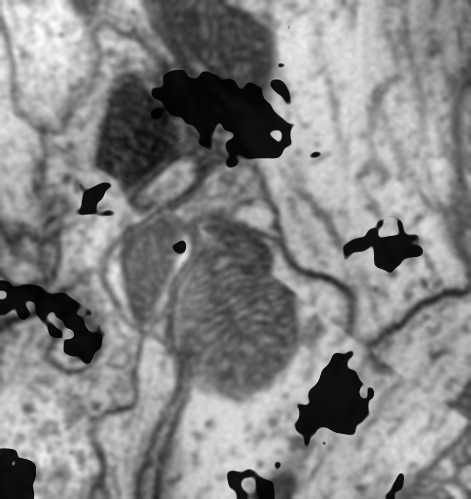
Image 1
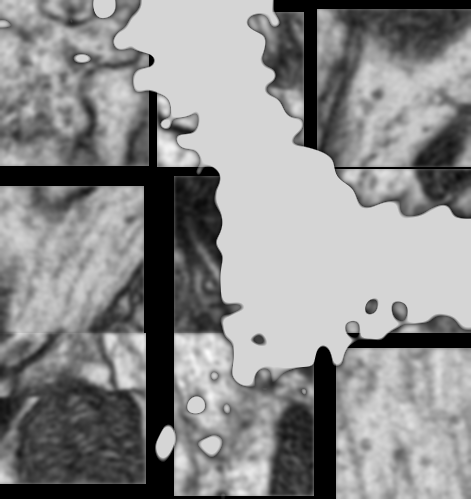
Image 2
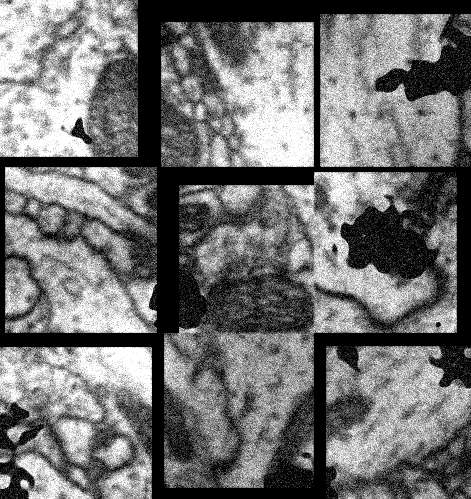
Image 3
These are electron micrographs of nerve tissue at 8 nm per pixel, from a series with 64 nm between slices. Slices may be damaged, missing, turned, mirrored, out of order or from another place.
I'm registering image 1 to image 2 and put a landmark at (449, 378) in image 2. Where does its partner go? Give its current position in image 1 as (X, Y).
(424, 10)

